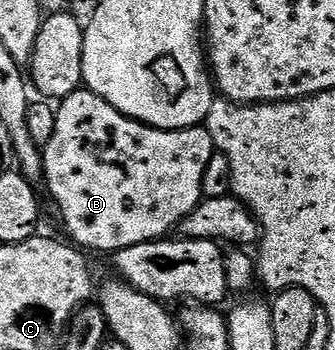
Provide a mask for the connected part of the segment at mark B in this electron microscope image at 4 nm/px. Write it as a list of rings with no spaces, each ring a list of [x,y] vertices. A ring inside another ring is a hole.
[[[88,89],[72,91],[66,99],[60,100],[56,104],[55,110],[57,112],[55,133],[52,135],[51,141],[47,141],[47,145],[43,148],[43,184],[45,183],[54,205],[57,206],[58,213],[61,214],[61,223],[65,226],[66,233],[70,235],[68,238],[78,248],[89,253],[92,251],[116,253],[140,243],[152,243],[158,239],[164,239],[172,232],[169,231],[172,227],[173,230],[178,228],[180,223],[201,204],[205,186],[205,171],[209,168],[211,157],[215,154],[213,138],[204,125],[184,127],[178,131],[164,131],[158,127],[148,127],[146,123],[140,123],[138,119],[132,119],[119,113],[119,109],[115,109],[110,103],[103,101],[103,97],[99,97]]]

